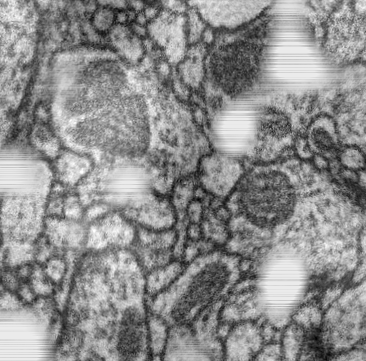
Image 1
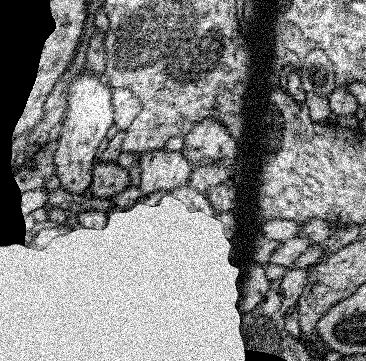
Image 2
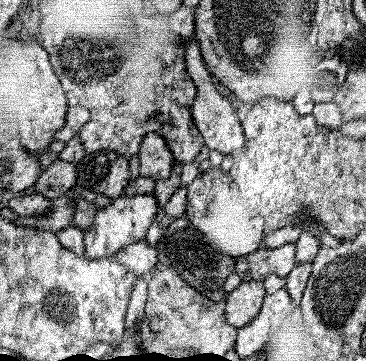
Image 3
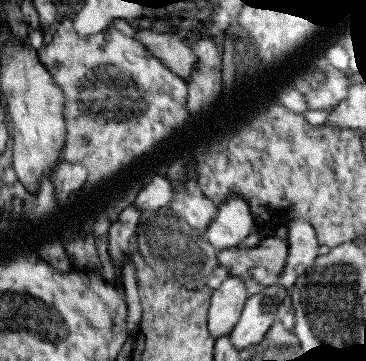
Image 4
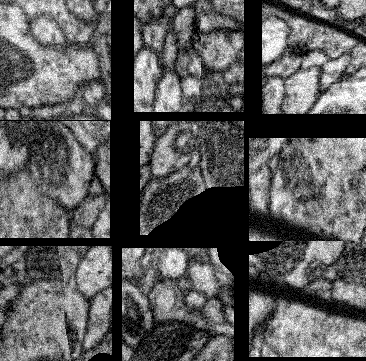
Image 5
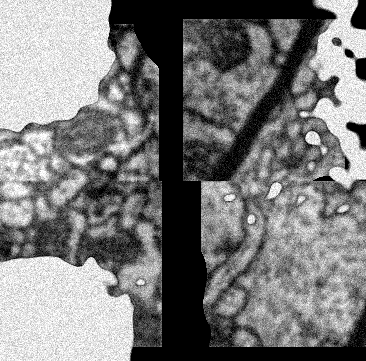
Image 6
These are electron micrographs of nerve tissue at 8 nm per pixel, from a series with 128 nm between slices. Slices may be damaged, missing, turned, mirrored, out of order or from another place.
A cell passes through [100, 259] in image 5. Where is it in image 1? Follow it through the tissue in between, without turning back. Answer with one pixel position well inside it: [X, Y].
[244, 342]

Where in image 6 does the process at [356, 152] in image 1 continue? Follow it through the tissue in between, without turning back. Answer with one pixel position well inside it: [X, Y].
[91, 141]

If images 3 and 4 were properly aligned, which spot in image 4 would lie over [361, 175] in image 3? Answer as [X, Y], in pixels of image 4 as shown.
[342, 172]

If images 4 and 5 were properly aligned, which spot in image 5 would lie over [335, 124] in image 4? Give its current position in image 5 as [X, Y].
[364, 2]

